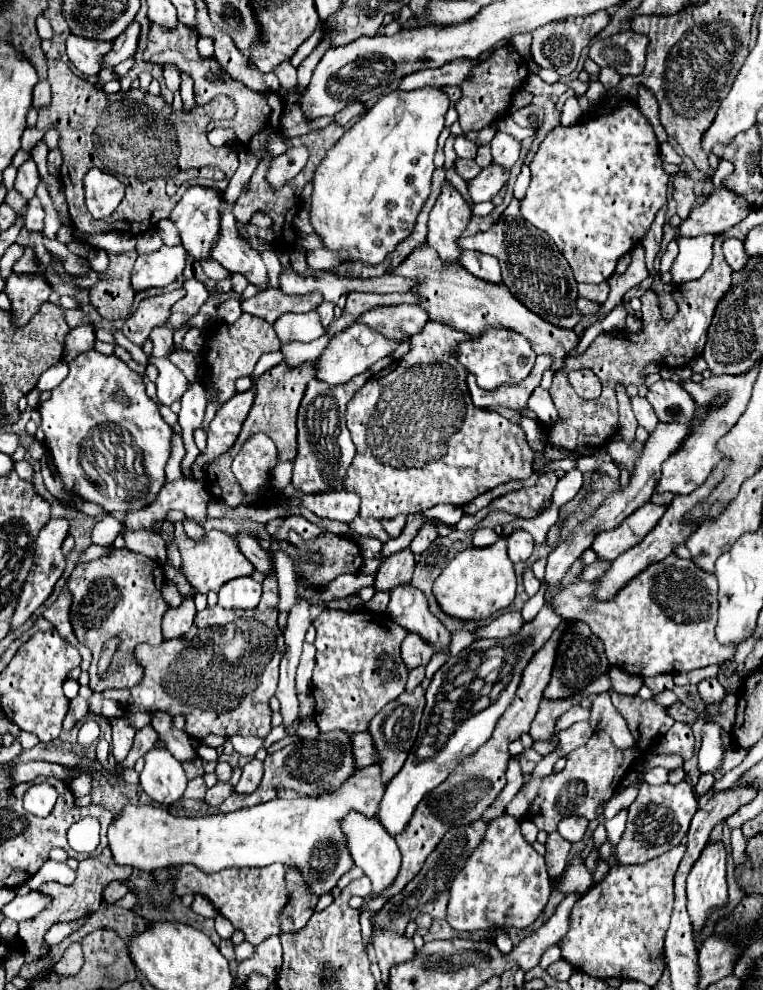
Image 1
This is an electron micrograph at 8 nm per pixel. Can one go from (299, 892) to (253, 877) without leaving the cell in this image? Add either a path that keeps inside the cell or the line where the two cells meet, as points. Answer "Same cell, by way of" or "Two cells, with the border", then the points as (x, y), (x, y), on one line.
Two cells, with the border (281, 933), (279, 917), (281, 917), (282, 910), (285, 909), (287, 901), (289, 901), (289, 894), (285, 887), (287, 867)

